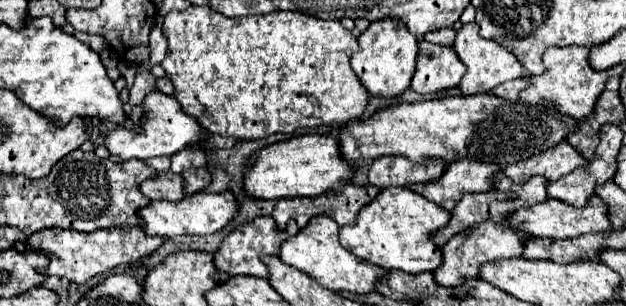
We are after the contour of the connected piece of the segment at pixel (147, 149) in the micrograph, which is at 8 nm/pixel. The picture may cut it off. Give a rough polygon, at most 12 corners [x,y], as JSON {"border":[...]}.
{"border":[[176,98],[142,102],[138,134],[100,122],[104,146],[122,160],[172,156],[204,140]]}

